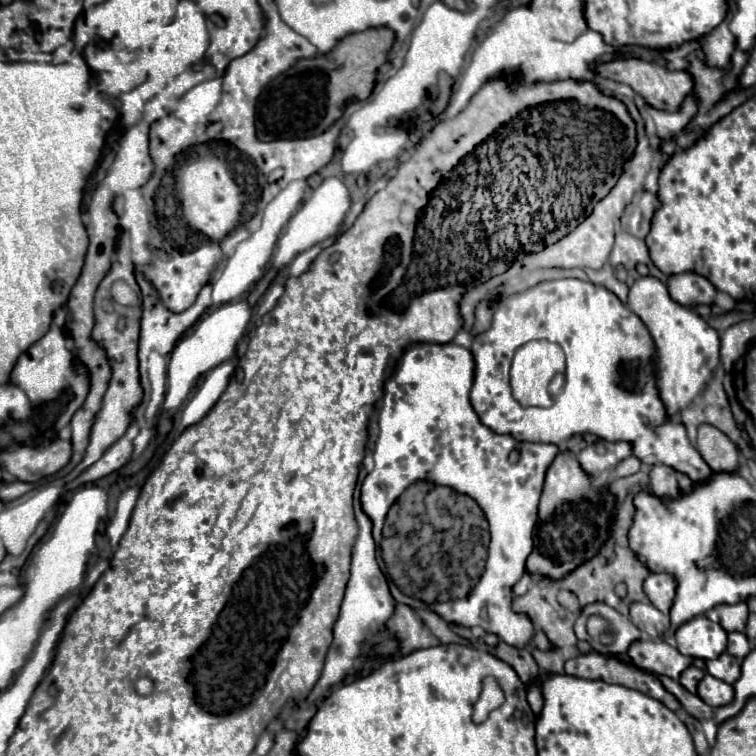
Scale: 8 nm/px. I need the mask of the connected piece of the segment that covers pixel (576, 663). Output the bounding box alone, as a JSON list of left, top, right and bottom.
[565,652,681,712]

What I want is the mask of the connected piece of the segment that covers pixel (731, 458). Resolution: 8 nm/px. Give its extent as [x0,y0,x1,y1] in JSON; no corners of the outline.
[697,424,739,472]

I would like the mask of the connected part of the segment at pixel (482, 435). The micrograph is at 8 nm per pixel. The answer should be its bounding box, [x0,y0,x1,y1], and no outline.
[361,342,559,648]

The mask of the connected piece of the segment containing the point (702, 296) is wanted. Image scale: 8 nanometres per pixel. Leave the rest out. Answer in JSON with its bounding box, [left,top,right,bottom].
[667,272,715,308]

